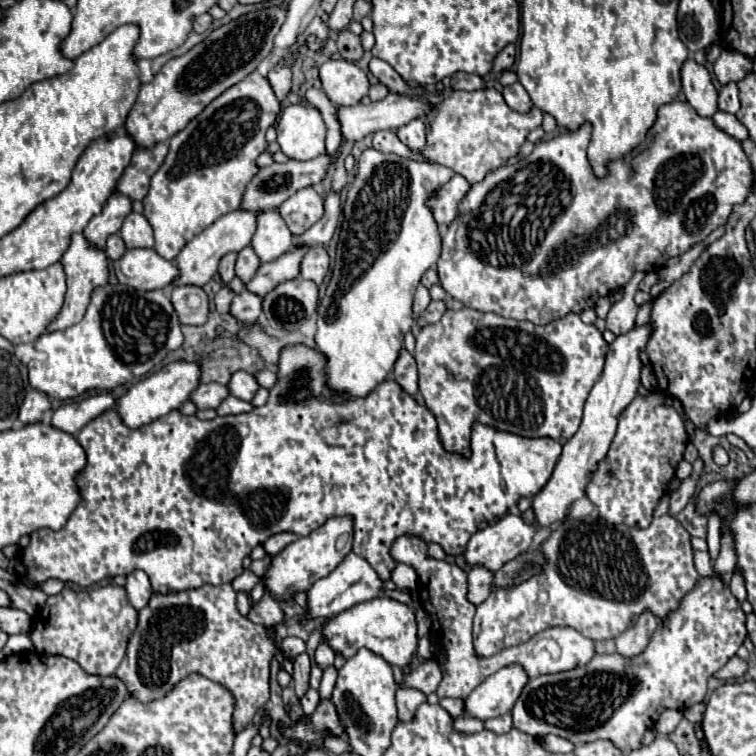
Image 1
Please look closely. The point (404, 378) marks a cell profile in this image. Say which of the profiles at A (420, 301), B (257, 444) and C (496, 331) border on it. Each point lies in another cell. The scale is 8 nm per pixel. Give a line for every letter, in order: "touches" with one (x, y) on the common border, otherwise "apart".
A: apart
B: touches (402, 387)
C: touches (417, 374)

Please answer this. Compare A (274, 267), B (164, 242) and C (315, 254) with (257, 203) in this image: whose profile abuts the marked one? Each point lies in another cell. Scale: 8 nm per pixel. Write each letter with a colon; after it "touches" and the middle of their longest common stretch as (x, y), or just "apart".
A: apart
B: touches (244, 186)
C: apart

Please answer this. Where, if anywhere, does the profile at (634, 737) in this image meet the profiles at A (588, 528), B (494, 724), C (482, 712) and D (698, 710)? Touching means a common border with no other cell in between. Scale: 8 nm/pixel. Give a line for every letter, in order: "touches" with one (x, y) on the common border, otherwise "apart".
A: touches (680, 598)
B: touches (512, 720)
C: touches (519, 695)
D: touches (693, 705)

